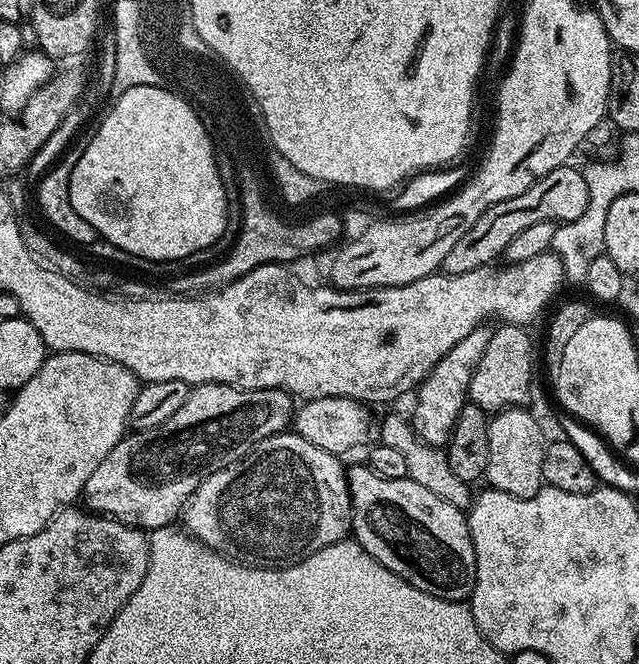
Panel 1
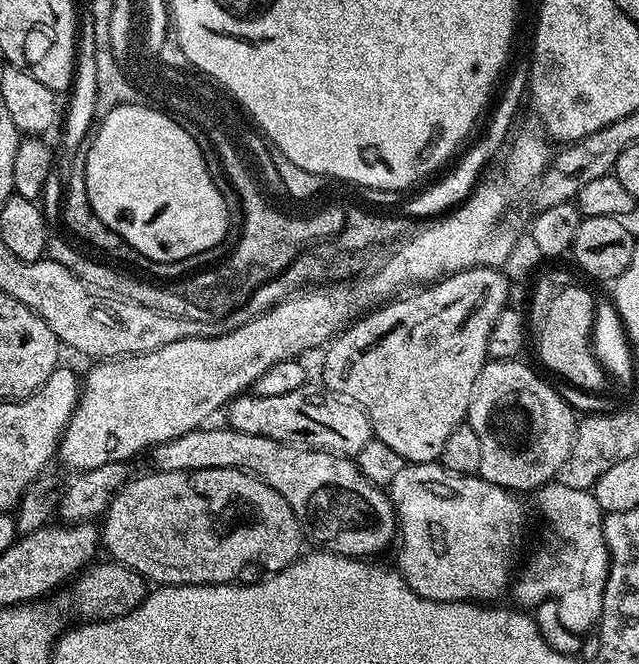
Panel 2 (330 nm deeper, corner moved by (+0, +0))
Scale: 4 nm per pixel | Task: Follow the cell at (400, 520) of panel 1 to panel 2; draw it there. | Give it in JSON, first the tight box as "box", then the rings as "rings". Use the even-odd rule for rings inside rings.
{"box":[151,426,396,558],"rings":[[[201,426],[182,434],[173,440],[157,444],[151,449],[151,467],[158,472],[193,472],[194,470],[210,470],[211,468],[237,468],[257,476],[266,486],[278,490],[286,502],[290,502],[290,510],[298,518],[301,529],[317,540],[321,549],[337,552],[339,556],[353,558],[372,558],[388,543],[393,543],[396,536],[395,509],[389,493],[377,488],[360,473],[355,459],[346,456],[335,456],[332,452],[319,452],[313,448],[295,448],[292,444],[283,444],[274,438],[262,438],[258,434],[242,434],[242,430],[234,430],[227,426],[212,428]]]}

